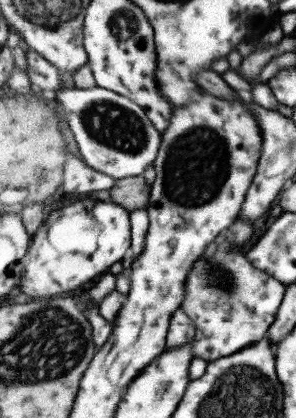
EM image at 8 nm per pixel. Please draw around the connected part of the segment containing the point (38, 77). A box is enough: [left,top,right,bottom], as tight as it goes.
[25,48,62,93]

